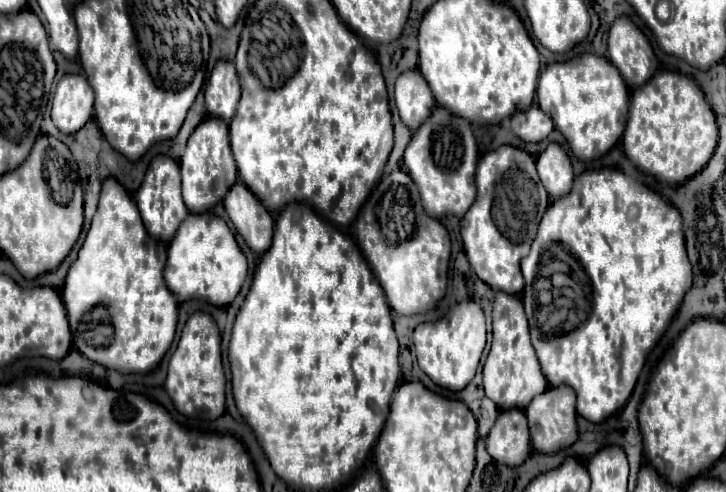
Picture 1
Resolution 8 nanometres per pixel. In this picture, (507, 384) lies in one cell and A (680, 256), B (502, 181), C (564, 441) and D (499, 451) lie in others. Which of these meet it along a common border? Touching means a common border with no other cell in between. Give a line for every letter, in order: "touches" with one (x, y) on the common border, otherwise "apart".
A: touches (532, 343)
B: touches (507, 293)
C: touches (535, 396)
D: touches (511, 408)

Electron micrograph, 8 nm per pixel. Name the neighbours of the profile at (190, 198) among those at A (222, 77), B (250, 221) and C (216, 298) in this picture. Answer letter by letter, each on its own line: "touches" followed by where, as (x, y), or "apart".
A: touches (219, 117)
B: touches (229, 190)
C: touches (200, 213)

